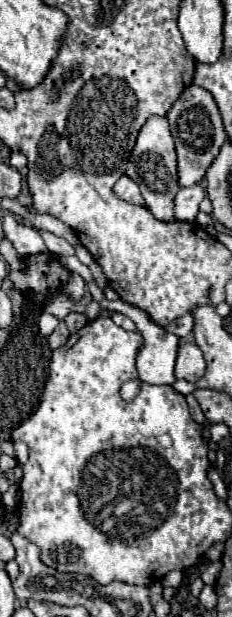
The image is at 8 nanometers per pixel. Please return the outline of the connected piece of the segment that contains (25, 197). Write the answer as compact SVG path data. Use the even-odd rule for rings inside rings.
M24 167L20 169L19 172L22 176L22 190L20 195L17 197L17 200L24 206L32 207L32 197L30 195L30 192L28 191L28 186L27 186L28 169L27 167Z

